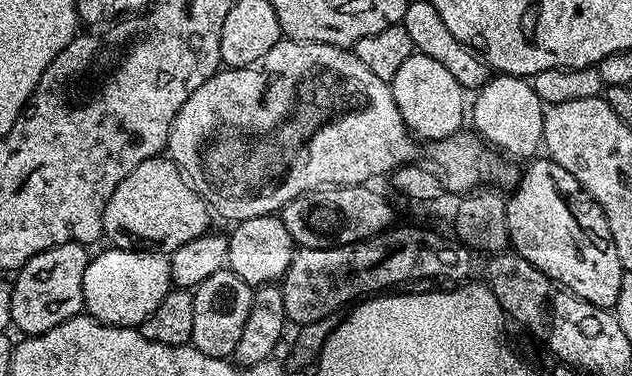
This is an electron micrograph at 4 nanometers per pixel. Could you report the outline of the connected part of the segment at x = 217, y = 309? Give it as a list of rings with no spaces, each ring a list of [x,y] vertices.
[[[228,267],[215,271],[215,275],[207,275],[207,279],[203,279],[203,283],[192,290],[195,303],[193,348],[203,351],[203,355],[208,357],[232,358],[239,335],[243,335],[243,323],[247,323],[247,315],[251,311],[253,291],[254,286],[239,279],[239,275],[235,275]]]

